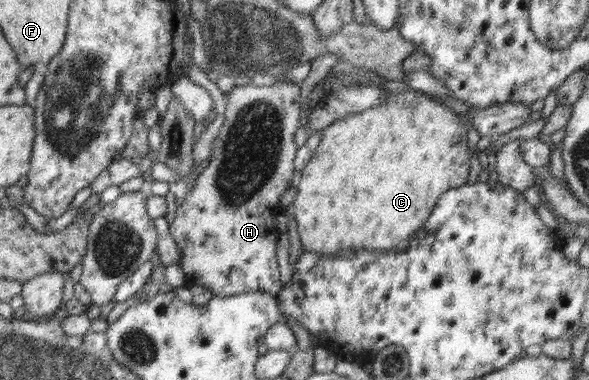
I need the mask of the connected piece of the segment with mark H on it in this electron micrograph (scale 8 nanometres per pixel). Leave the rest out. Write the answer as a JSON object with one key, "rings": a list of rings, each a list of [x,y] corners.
{"rings":[[[287,81],[271,86],[255,86],[249,82],[234,87],[231,93],[225,94],[225,99],[224,123],[213,141],[209,164],[177,207],[169,232],[181,250],[180,265],[185,272],[186,286],[202,285],[220,297],[249,291],[263,291],[276,297],[283,284],[276,253],[280,232],[273,220],[283,207],[280,205],[281,195],[294,184],[293,160],[298,149],[294,134],[300,126],[300,86]]]}

